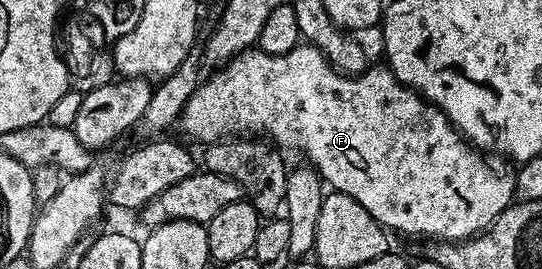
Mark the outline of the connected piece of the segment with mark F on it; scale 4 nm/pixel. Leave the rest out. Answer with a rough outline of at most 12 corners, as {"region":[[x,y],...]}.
{"region":[[247,50],[192,139],[295,148],[391,233],[460,241],[515,199],[389,67]]}

